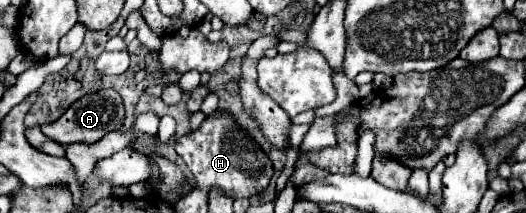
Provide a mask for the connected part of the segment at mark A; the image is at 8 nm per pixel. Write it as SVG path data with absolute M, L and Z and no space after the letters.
M99 90L93 94L87 94L85 98L79 98L77 102L73 102L65 114L61 114L61 118L57 118L55 122L43 124L41 130L53 138L55 142L67 146L67 144L75 144L75 142L83 142L83 144L95 144L99 142L105 134L113 132L121 120L125 116L123 110L123 100L115 90Z

